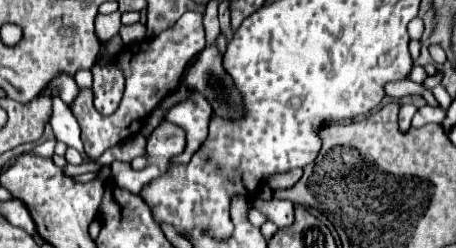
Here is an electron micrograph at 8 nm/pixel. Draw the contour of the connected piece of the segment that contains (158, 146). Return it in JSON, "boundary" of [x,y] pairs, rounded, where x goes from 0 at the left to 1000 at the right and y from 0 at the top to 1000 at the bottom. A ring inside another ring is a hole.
{"boundary":[[[351,496],[320,569],[320,633],[373,649],[408,593],[404,528],[382,496]]]}

